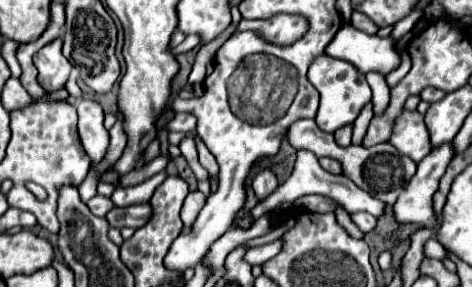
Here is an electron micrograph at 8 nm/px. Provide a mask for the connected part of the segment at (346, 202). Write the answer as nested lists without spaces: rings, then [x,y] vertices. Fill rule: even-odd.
[[[297,150],[297,162],[295,162],[293,174],[275,190],[273,196],[269,196],[269,202],[265,202],[265,206],[257,204],[255,208],[251,208],[251,216],[257,220],[259,216],[263,216],[267,212],[273,212],[279,204],[283,204],[283,202],[295,202],[297,198],[301,198],[305,194],[323,194],[323,196],[329,196],[329,198],[341,202],[343,208],[349,214],[351,212],[369,212],[369,214],[373,214],[377,218],[377,216],[383,214],[383,208],[385,208],[385,204],[379,202],[377,198],[365,194],[363,190],[357,190],[357,186],[353,186],[353,182],[349,182],[349,178],[337,176],[337,174],[331,174],[331,172],[323,170],[319,166],[319,160],[317,160],[317,156],[313,152],[309,152],[309,150]]]

